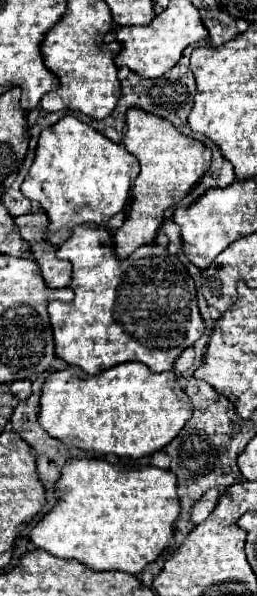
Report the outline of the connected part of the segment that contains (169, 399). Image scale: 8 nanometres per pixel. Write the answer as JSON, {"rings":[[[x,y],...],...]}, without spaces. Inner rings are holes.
{"rings":[[[121,363],[105,373],[87,375],[77,367],[69,367],[65,371],[55,371],[49,375],[41,389],[41,411],[39,423],[41,427],[55,439],[63,441],[67,447],[83,449],[91,455],[119,455],[119,457],[147,457],[155,451],[161,451],[169,445],[177,433],[191,419],[193,407],[189,397],[183,393],[177,383],[177,375],[173,371],[151,373],[143,363]]]}

